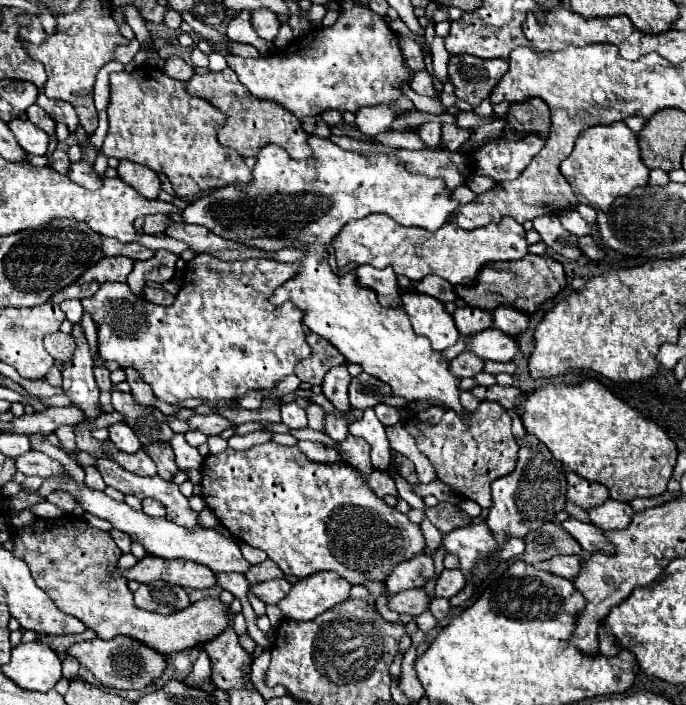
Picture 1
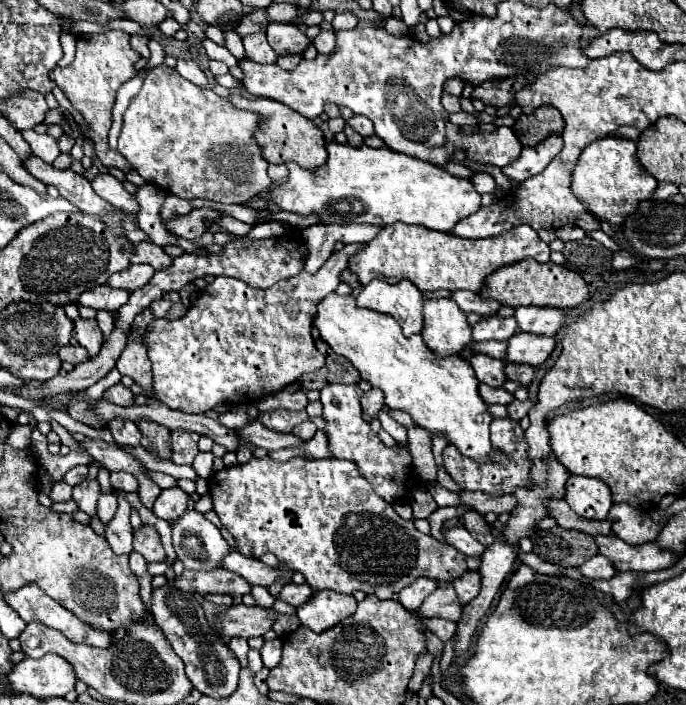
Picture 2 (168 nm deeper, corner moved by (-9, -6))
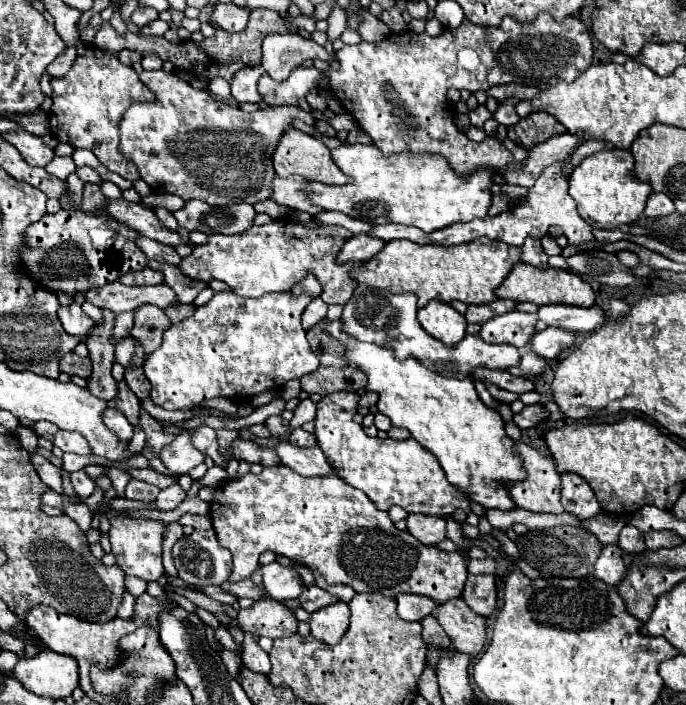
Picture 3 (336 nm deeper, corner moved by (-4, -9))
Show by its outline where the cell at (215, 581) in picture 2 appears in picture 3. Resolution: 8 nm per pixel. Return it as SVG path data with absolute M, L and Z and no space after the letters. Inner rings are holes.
M250 578L240 580L240 582L236 582L236 584L224 582L222 588L224 588L226 592L234 594L236 598L252 598L252 600L260 600L260 598L266 594L266 590L264 590L264 588L258 588Z

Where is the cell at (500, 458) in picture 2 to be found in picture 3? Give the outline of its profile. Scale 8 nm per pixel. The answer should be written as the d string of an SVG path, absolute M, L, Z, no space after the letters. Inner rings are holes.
M514 442L514 448L522 456L524 468L528 472L528 478L524 482L508 486L508 492L518 508L530 512L562 514L564 508L560 504L560 474L556 472L554 462L524 442Z

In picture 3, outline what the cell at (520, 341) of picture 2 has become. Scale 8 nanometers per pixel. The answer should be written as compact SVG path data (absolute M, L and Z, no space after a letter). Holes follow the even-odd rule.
M546 328L542 332L536 332L536 336L532 338L528 350L536 352L538 356L546 358L546 360L554 360L562 350L570 348L576 340L576 334L564 328Z

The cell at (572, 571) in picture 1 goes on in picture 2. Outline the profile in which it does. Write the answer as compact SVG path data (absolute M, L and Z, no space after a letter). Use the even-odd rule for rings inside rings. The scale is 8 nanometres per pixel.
M595 555L589 561L585 561L579 571L587 577L587 579L611 579L617 571L613 569L611 561L607 561L607 557L603 555Z

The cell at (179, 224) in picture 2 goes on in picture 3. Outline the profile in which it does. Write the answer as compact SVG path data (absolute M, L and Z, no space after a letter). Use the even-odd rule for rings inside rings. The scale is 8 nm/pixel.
M188 200L184 208L172 214L188 232L200 230L206 234L240 234L248 230L256 218L254 206L246 202L230 206L210 206L202 200Z

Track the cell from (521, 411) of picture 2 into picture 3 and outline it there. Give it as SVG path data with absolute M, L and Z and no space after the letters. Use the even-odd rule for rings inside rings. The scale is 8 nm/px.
M534 404L534 406L526 406L520 414L514 414L514 424L520 428L520 430L526 430L526 428L534 428L538 426L540 422L544 422L548 418L548 412L542 404Z

